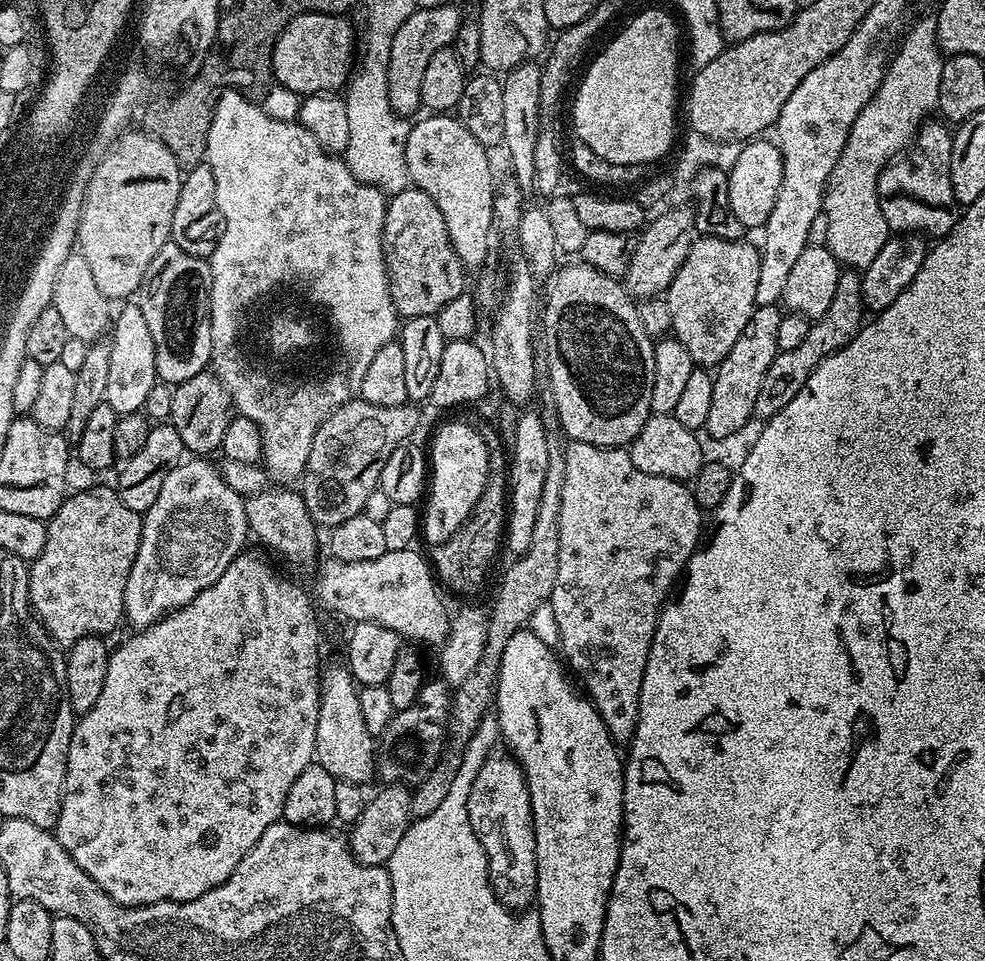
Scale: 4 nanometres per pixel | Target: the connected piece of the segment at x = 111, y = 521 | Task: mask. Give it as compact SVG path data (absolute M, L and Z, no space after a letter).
M115 487L74 492L47 521L46 546L28 570L32 611L60 646L70 646L78 638L104 636L122 624L126 578L142 534L141 513L130 510Z

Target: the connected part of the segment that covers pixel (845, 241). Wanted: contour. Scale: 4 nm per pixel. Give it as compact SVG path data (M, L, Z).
M935 15L922 17L910 28L903 33L894 55L889 59L888 70L872 100L860 111L858 118L854 118L846 146L830 174L828 189L824 191L823 239L834 258L852 270L870 266L890 235L876 197L880 171L912 143L920 125L937 111L938 82L942 78L945 57L936 43Z

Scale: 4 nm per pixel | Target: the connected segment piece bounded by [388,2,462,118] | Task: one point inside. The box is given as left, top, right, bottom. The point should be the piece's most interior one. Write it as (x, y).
(428, 30)

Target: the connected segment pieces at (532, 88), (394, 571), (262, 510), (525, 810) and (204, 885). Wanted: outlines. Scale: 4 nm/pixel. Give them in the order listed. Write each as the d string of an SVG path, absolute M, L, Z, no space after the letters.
M525 62L516 68L509 68L502 83L502 130L504 131L503 151L508 151L512 163L510 175L518 182L521 192L528 194L534 189L534 146L538 146L538 134L542 130L540 116L539 86L542 83L541 65Z
M412 548L402 550L386 551L382 558L373 560L333 560L325 559L324 565L319 565L320 573L316 576L316 592L314 596L321 605L325 604L332 612L345 616L348 622L361 624L370 622L382 626L386 630L394 630L405 641L425 640L428 644L443 645L444 639L448 637L448 626L450 623L450 612L444 609L440 596L436 593L437 581L430 567L429 561L424 560Z
M272 486L264 487L261 492L256 492L254 495L247 497L244 501L244 509L246 510L246 518L248 519L248 526L253 537L256 536L264 544L269 544L270 547L276 551L281 552L286 559L294 564L312 564L317 563L316 547L321 547L322 540L316 537L318 527L315 521L312 520L309 510L306 508L306 502L303 501L301 493L294 490L291 492L291 487L276 486L280 488L272 488Z
M489 755L470 786L468 821L488 855L488 880L502 906L524 910L536 899L536 839L524 771L511 755Z
M245 550L239 556L236 556L230 562L230 566L226 566L226 570L222 570L218 582L214 582L206 590L199 592L186 606L177 608L174 612L169 612L167 616L163 616L162 619L157 620L155 624L148 628L139 629L135 634L132 634L136 636L122 641L117 648L115 645L111 649L108 658L106 682L102 686L102 694L98 694L98 702L94 702L91 710L75 721L72 729L70 750L68 751L68 761L66 762L64 797L62 798L62 806L58 814L54 835L57 842L66 850L66 854L70 854L70 858L74 860L76 865L91 880L98 882L98 886L102 886L102 890L106 894L110 894L110 898L114 898L116 904L124 904L128 908L141 908L143 904L157 904L163 900L193 900L210 890L214 890L218 886L222 886L222 882L226 882L226 878L230 878L230 874L234 874L238 862L242 862L242 858L246 858L246 854L255 846L258 838L262 838L262 834L266 834L269 826L281 823L284 807L286 806L286 794L290 794L290 786L294 786L294 778L298 778L298 774L302 774L302 770L306 770L306 766L313 763L316 754L318 706L320 705L320 674L322 671L322 663L320 664L320 624L316 621L317 605L314 603L313 597L309 593L308 597L294 581L287 580L284 576L279 576L262 557L251 556L250 552Z

